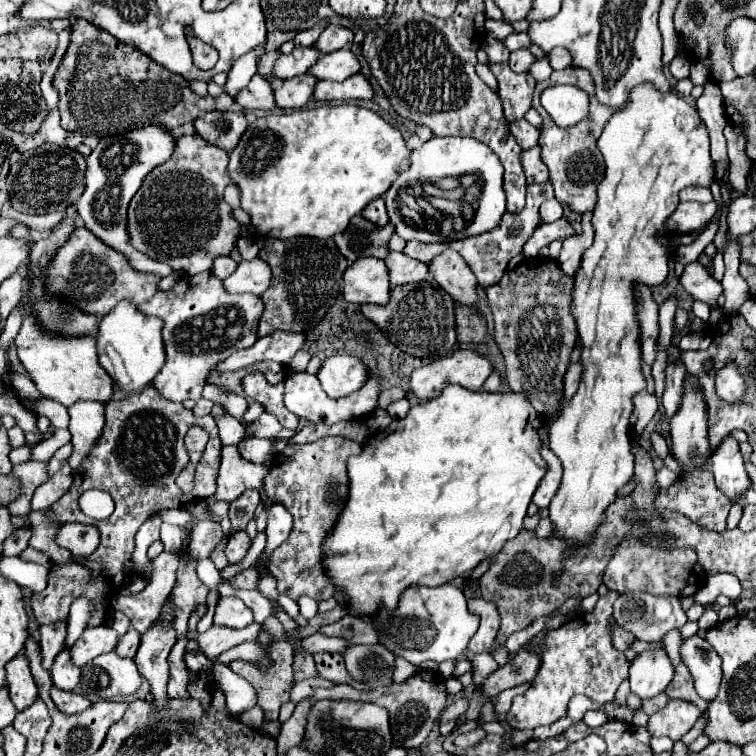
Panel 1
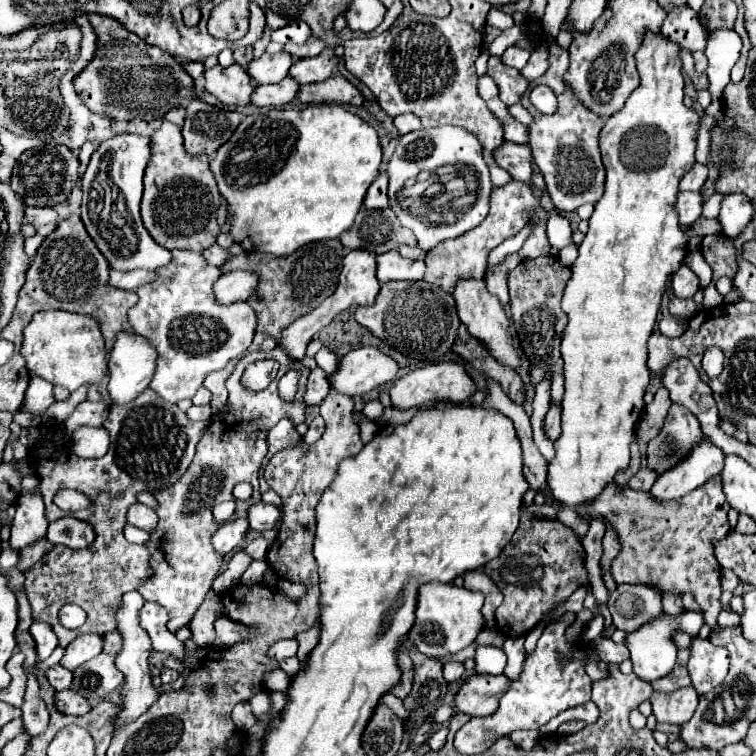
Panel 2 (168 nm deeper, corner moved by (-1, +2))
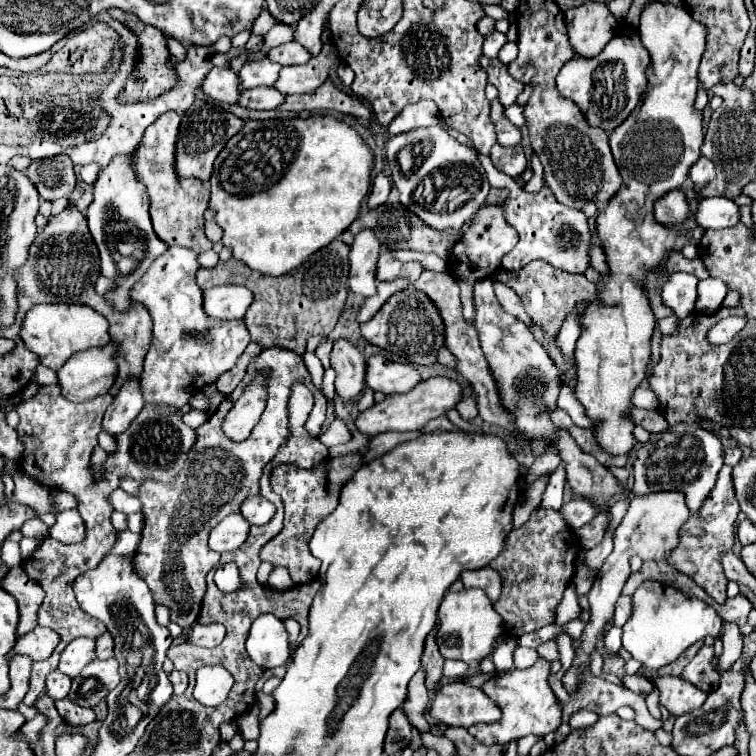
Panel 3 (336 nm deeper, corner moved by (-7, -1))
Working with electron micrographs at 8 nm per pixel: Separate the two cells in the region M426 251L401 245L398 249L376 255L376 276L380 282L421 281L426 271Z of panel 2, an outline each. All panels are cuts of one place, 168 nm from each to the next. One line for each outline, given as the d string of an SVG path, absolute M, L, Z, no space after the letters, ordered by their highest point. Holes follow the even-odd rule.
M401 245L401 247L398 248L398 252L403 258L407 259L424 261L424 258L426 258L426 251L421 250L419 247Z
M398 249L376 255L376 263L376 276L380 284L389 281L424 280L424 261L403 258Z

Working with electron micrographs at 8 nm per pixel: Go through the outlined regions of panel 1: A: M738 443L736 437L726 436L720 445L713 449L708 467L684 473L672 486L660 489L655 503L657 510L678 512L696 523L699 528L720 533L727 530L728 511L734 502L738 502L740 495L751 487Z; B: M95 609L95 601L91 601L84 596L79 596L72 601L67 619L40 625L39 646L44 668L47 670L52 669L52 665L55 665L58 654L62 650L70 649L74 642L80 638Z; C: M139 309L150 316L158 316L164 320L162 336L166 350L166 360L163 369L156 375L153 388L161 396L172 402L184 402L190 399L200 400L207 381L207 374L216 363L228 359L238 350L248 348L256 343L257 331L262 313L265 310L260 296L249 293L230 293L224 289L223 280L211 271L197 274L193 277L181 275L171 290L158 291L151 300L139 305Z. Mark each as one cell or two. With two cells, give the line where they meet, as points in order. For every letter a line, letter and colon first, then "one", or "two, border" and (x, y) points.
A: two, border (708, 466), (715, 485), (733, 502)
B: two, border (68, 618), (67, 637), (65, 639), (65, 646), (67, 648)
C: one

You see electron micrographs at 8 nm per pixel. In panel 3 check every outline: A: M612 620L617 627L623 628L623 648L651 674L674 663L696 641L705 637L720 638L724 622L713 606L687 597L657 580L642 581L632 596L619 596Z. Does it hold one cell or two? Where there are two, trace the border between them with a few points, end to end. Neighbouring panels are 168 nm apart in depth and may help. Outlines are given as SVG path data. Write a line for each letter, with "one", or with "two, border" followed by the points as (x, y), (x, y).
A: two, border (632, 596), (632, 611), (621, 627)

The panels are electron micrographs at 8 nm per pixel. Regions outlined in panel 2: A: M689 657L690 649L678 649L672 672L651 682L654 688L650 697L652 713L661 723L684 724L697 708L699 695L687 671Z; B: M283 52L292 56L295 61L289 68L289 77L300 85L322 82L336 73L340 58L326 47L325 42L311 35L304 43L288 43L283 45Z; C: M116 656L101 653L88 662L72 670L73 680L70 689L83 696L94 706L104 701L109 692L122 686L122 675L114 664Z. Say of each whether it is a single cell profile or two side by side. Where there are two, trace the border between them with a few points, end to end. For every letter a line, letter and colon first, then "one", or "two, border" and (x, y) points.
A: two, border (691, 685), (678, 687), (672, 691), (653, 689)
B: two, border (325, 47), (314, 56), (302, 57), (295, 61)
C: one

